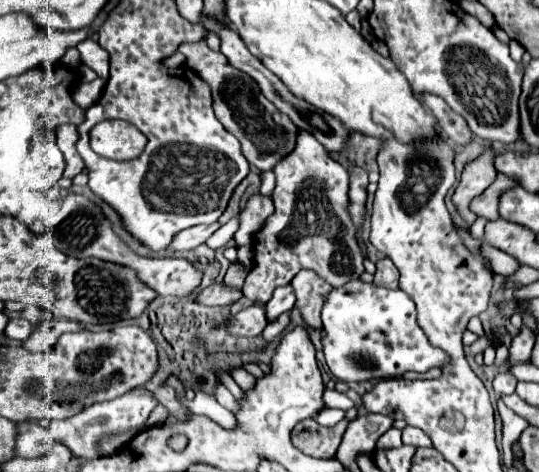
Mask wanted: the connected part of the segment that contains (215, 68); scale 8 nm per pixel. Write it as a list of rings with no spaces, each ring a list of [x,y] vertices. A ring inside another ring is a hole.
[[[204,41],[182,43],[178,51],[186,55],[186,65],[210,85],[216,119],[224,125],[226,131],[230,131],[240,141],[244,157],[256,169],[270,171],[274,163],[278,163],[278,159],[282,159],[294,149],[294,137],[298,131],[296,125],[262,95],[254,79],[232,67],[226,55],[222,55],[220,51],[212,51]]]

